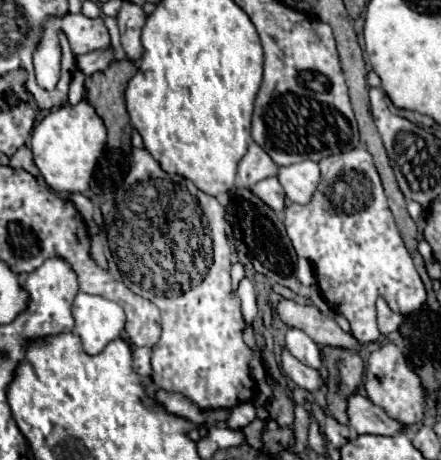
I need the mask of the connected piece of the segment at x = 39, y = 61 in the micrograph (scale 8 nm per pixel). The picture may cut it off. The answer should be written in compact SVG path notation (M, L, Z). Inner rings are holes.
M46 29L44 37L34 51L34 69L36 81L44 89L54 89L60 77L60 45L58 45L58 31Z

